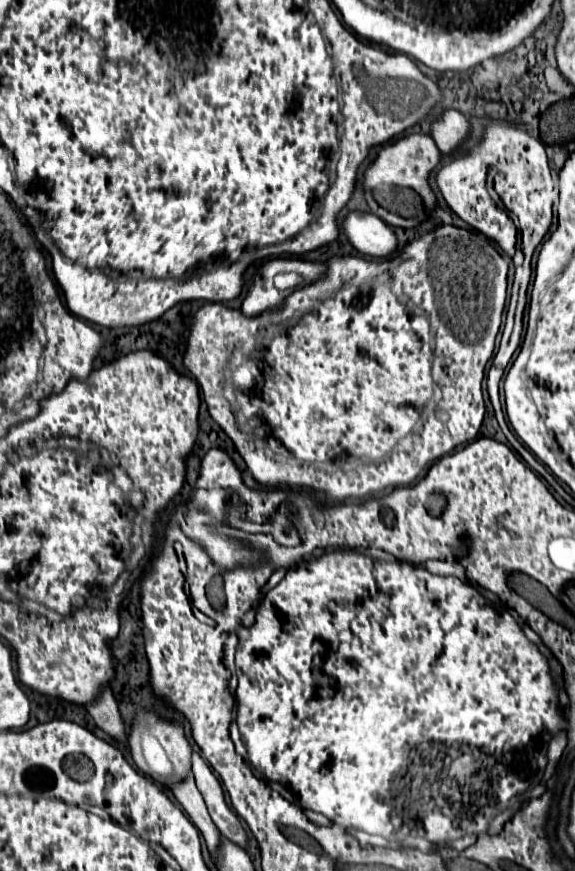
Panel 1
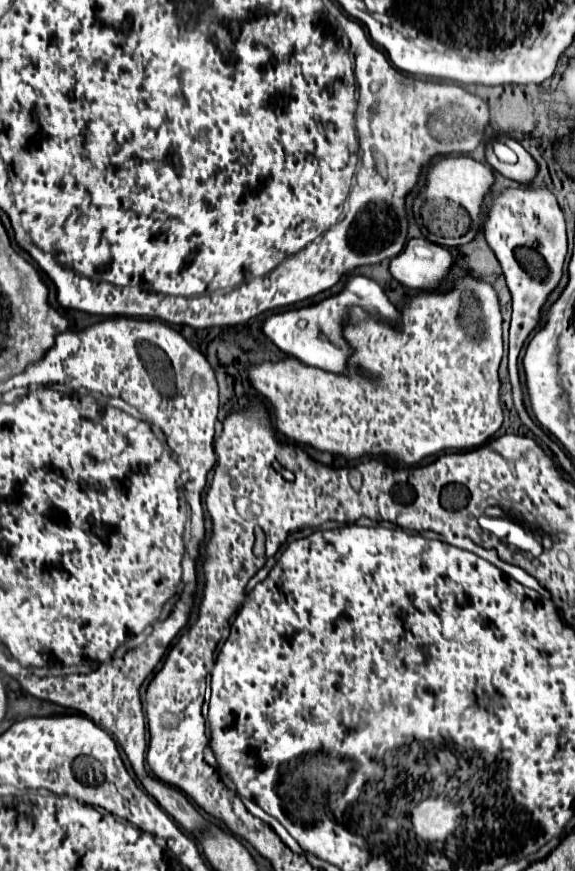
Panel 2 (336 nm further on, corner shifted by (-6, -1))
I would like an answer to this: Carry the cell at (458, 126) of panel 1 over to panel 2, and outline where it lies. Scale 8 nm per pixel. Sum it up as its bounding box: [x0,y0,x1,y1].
[487,143,539,185]

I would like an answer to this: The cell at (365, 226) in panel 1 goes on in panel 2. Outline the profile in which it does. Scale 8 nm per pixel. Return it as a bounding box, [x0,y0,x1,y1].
[391,239,451,291]

